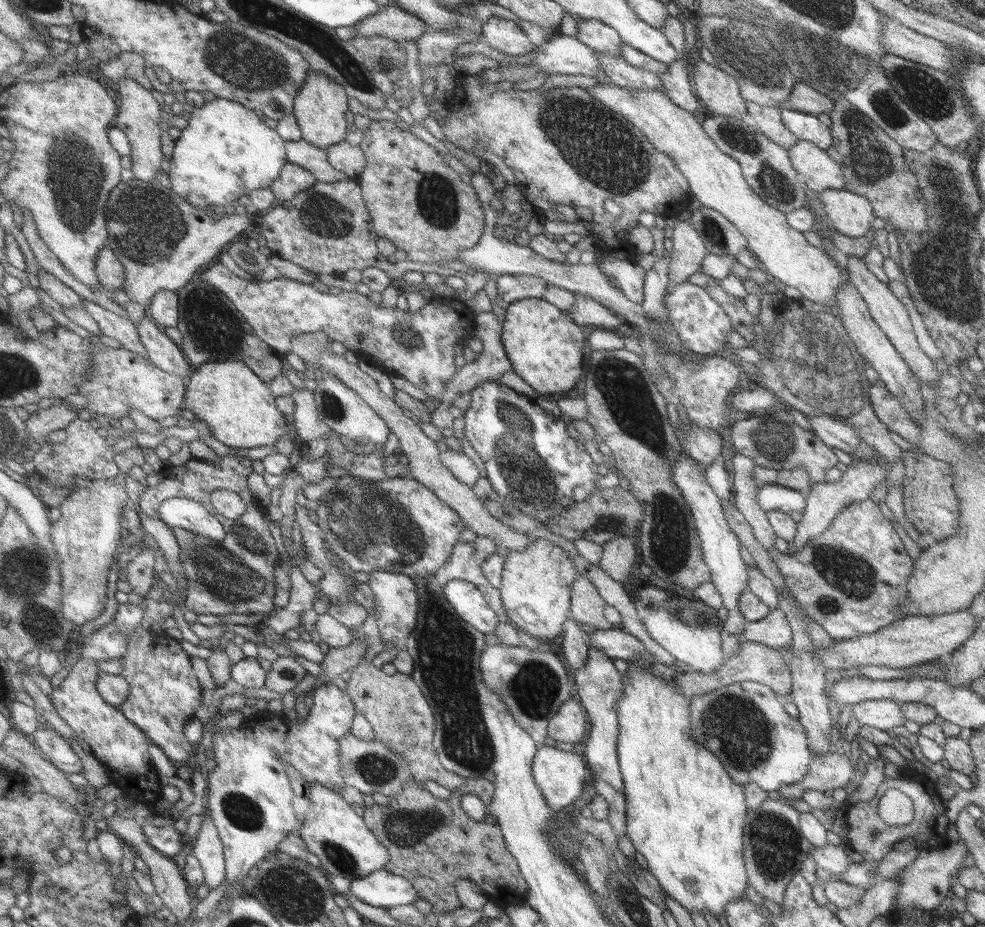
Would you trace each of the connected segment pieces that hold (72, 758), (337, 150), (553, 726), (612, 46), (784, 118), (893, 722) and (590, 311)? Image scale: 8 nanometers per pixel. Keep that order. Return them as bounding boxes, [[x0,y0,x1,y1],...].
[[31,729,83,774],[327,140,367,179],[546,700,585,744],[574,20,622,57],[780,110,832,150],[851,699,905,732],[565,293,623,330]]

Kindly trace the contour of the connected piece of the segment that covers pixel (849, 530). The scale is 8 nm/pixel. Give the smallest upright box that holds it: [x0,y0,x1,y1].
[769,498,912,641]

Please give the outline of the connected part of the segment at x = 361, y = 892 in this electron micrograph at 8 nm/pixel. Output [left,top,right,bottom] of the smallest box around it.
[350,868,420,910]

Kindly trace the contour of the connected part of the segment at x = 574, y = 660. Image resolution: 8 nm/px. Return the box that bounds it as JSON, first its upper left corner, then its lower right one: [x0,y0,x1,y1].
[561,617,588,670]

